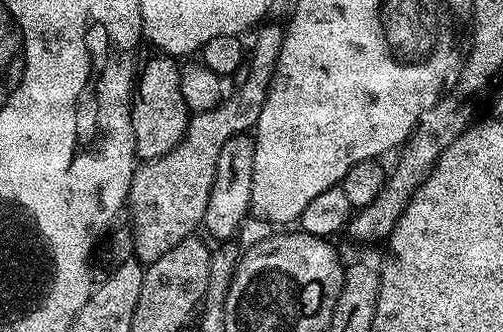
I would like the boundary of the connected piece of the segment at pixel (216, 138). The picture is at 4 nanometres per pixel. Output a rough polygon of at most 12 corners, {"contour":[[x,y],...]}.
{"contour":[[262,23],[249,77],[134,167],[142,265],[202,227],[223,145],[256,129],[285,37]]}

